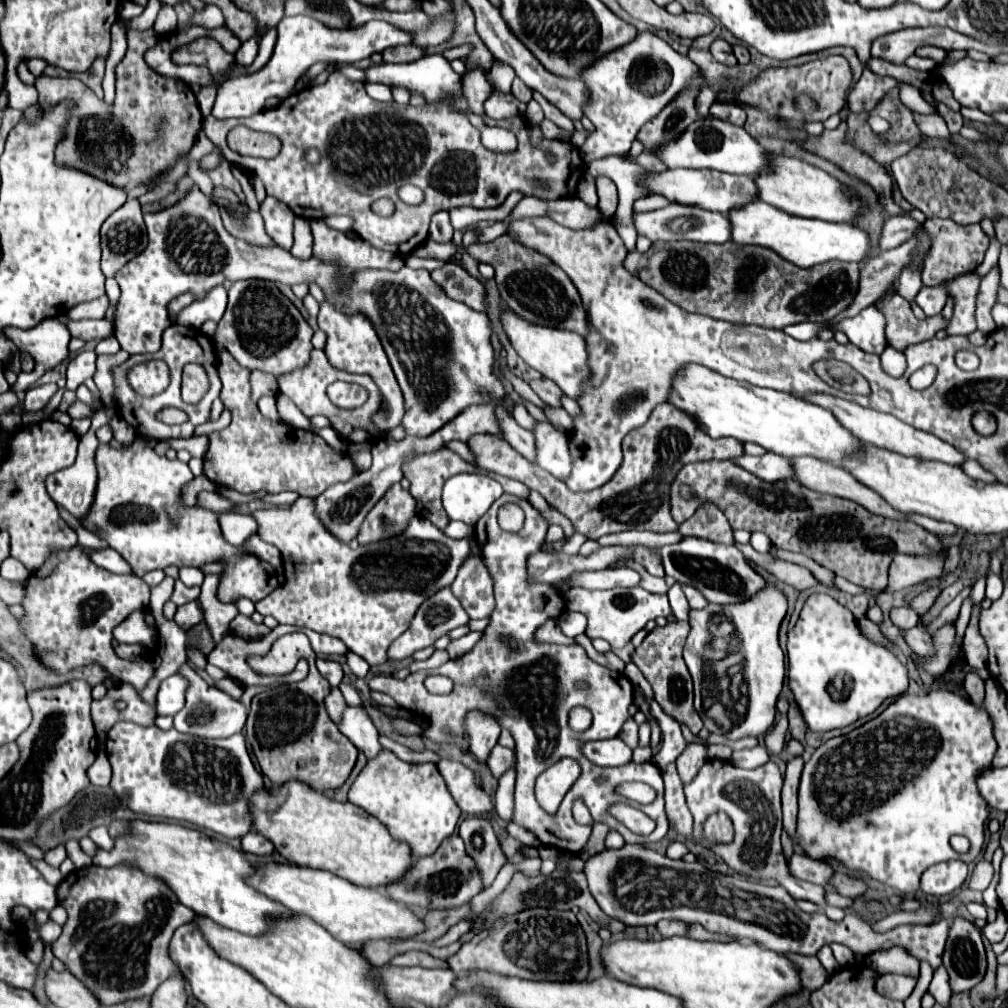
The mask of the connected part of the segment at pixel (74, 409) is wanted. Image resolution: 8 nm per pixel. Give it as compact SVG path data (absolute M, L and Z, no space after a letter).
M76 401L70 409L68 409L68 415L72 419L86 419L86 417L94 417L94 413L90 413L90 407L86 403L80 403Z

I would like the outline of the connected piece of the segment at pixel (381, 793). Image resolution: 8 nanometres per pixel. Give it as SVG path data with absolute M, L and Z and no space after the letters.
M384 751L380 759L372 759L360 771L348 791L348 799L384 821L392 837L406 841L416 857L434 853L442 839L454 833L460 817L460 809L434 763L406 763L392 751Z

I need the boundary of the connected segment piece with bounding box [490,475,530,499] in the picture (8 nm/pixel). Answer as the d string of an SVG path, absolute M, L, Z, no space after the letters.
M490 475L490 477L494 477L494 479L504 487L506 493L516 495L516 497L520 497L520 499L528 499L530 489L524 487L520 481L514 481L514 479L508 479L508 477L498 477L498 475Z

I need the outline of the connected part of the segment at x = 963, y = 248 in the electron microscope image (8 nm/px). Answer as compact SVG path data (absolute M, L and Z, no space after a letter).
M932 217L932 219L924 221L922 229L924 229L924 233L930 239L930 249L924 255L922 265L920 265L922 285L928 285L928 287L940 287L940 285L950 283L952 279L960 277L960 275L972 273L982 263L984 253L986 253L988 243L990 243L990 239L986 237L986 233L982 235L980 225L968 225L968 227L964 227L964 225L954 223L952 219Z

